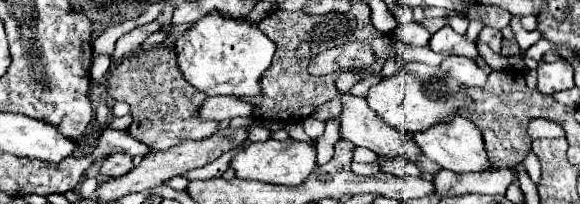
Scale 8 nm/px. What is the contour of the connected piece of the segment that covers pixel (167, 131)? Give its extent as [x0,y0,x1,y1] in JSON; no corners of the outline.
[106,47,218,151]

